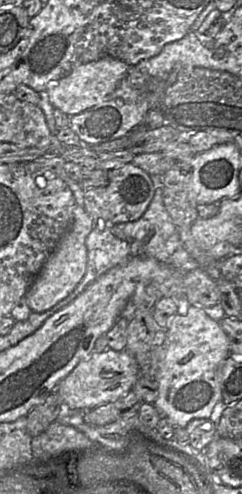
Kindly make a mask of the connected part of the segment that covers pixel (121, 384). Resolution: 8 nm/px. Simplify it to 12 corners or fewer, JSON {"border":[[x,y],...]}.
{"border":[[126,349],[91,352],[57,385],[67,409],[92,409],[133,388]]}

